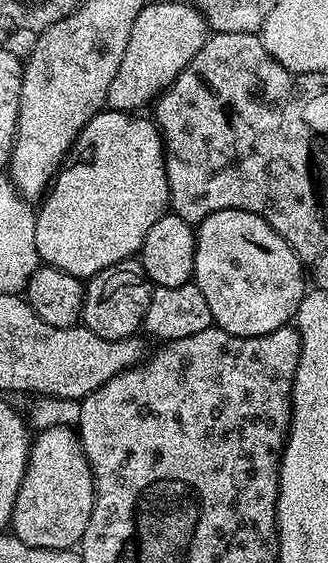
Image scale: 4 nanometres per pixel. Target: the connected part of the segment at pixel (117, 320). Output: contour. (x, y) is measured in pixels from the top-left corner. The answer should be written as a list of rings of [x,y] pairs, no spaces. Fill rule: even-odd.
[[[137,258],[121,260],[115,266],[88,277],[85,284],[85,301],[81,307],[84,327],[99,334],[99,338],[108,340],[126,340],[129,336],[137,336],[142,331],[147,302],[151,302],[154,287]]]

